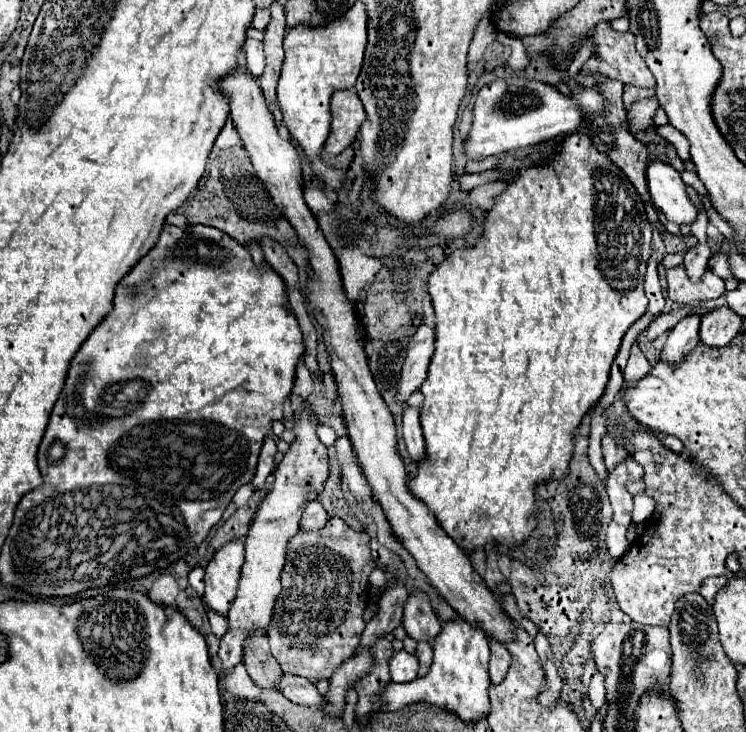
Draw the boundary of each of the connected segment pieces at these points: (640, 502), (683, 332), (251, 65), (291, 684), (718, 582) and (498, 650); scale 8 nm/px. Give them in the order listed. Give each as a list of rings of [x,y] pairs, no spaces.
[[[646,494],[636,496],[634,498],[634,514],[632,514],[632,518],[638,518],[638,524],[640,522],[646,522],[652,516],[654,506],[656,506],[656,500],[654,498],[650,498]]]
[[[686,316],[684,320],[680,320],[670,330],[658,360],[670,366],[682,362],[688,356],[688,352],[692,352],[692,348],[698,346],[698,328],[700,328],[700,316]]]
[[[248,38],[242,46],[244,50],[244,56],[246,56],[246,64],[248,64],[248,70],[254,74],[254,76],[260,76],[264,72],[264,48],[262,48],[262,42],[258,40],[252,40]]]
[[[284,674],[284,680],[280,680],[280,688],[278,692],[300,704],[300,706],[312,706],[312,708],[324,708],[324,696],[318,694],[316,686],[300,676],[292,676],[292,674]]]
[[[726,576],[704,580],[704,584],[702,584],[702,588],[700,588],[700,594],[704,596],[704,600],[706,600],[710,606],[712,606],[712,604],[714,604],[714,600],[716,600],[716,592],[718,592],[720,588],[724,588],[724,586],[726,586],[726,582],[728,582],[728,578],[726,578]]]
[[[492,640],[490,642],[490,680],[492,684],[500,684],[510,668],[510,652],[506,650],[504,644]]]

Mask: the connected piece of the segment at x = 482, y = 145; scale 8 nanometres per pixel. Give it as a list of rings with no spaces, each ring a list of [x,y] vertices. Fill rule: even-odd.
[[[518,76],[506,80],[498,78],[478,92],[474,104],[474,124],[470,138],[466,140],[466,154],[494,156],[508,150],[534,146],[560,134],[574,132],[582,124],[584,116],[604,112],[604,108],[606,98],[594,88],[582,88],[572,96],[566,96],[544,82],[526,80]]]

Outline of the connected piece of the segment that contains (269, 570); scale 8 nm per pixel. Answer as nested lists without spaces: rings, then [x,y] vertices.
[[[308,408],[294,414],[296,440],[292,442],[290,450],[284,454],[284,460],[278,464],[278,472],[274,472],[274,488],[266,494],[264,502],[260,504],[256,518],[250,526],[250,532],[244,540],[246,562],[242,566],[236,600],[228,612],[230,628],[222,636],[220,650],[218,650],[224,670],[232,670],[236,664],[242,662],[242,644],[256,626],[268,630],[268,624],[272,620],[274,600],[280,594],[280,572],[286,560],[286,544],[300,530],[298,522],[306,508],[306,496],[312,502],[320,494],[328,478],[328,448],[318,440],[316,428],[318,422]]]

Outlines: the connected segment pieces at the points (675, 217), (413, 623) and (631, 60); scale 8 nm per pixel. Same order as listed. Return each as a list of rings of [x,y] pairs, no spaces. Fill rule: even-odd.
[[[648,162],[646,178],[652,202],[668,222],[682,226],[698,218],[698,206],[688,198],[686,184],[670,164]]]
[[[416,592],[412,596],[408,596],[406,604],[404,604],[404,620],[402,626],[406,628],[406,634],[414,640],[432,640],[436,638],[436,634],[442,630],[430,600],[426,594]]]
[[[600,22],[590,34],[586,34],[580,42],[576,42],[572,46],[570,54],[566,56],[566,62],[574,60],[576,52],[580,50],[580,44],[586,40],[590,40],[594,44],[594,52],[586,60],[586,64],[580,68],[580,74],[594,74],[594,76],[602,76],[602,78],[612,78],[612,80],[620,80],[622,84],[632,84],[632,86],[640,86],[640,88],[654,88],[656,86],[654,78],[648,74],[648,68],[644,68],[644,60],[638,56],[636,48],[634,48],[634,34],[632,32],[616,32],[610,22]]]

